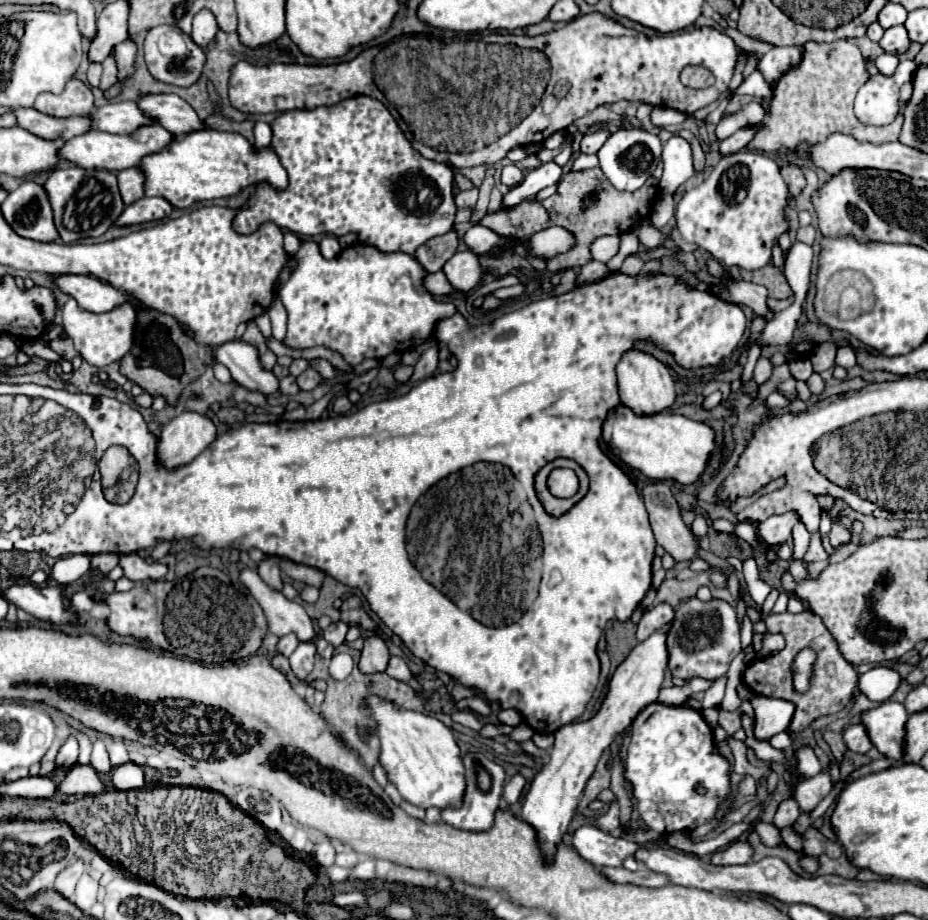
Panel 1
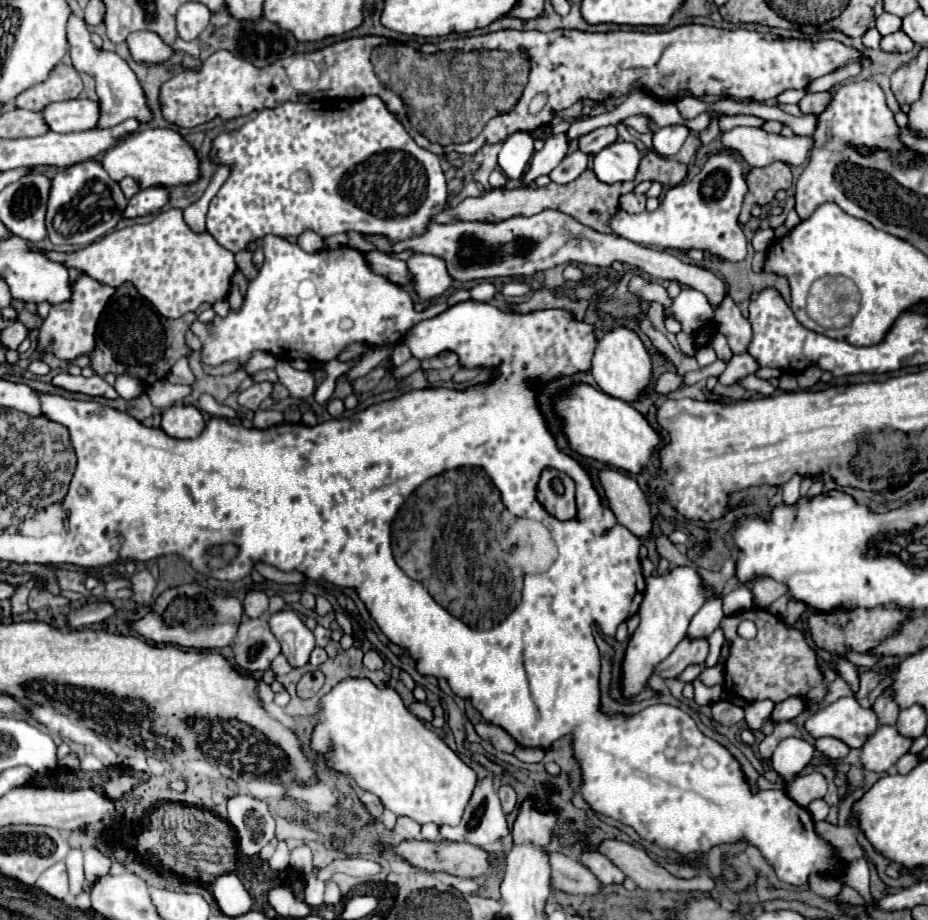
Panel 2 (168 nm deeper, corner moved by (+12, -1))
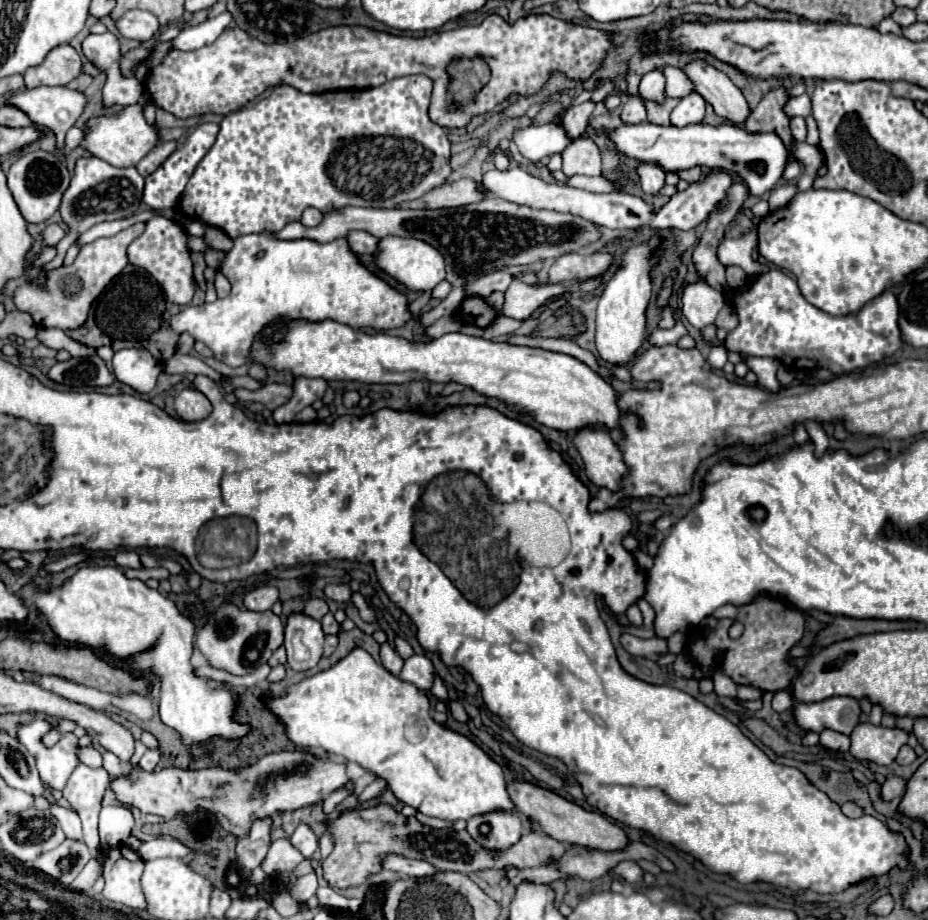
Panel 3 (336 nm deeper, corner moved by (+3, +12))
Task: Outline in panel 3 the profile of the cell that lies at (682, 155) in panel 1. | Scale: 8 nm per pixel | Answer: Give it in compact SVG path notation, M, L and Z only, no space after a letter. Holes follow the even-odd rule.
M698 92L682 98L680 104L670 114L672 126L682 128L688 124L700 124L704 118L704 106L706 106L706 102L704 102L704 98L700 98Z

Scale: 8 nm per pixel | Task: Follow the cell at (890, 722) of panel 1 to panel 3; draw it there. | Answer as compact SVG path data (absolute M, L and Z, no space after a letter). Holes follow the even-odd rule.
M832 696L822 702L802 704L794 702L794 716L800 728L822 732L824 728L850 736L860 724L860 704L852 696Z

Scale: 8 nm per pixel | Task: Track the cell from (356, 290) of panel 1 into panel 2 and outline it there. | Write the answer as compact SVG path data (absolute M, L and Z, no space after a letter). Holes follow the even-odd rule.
M265 235L263 239L255 239L247 245L247 251L257 251L257 249L263 251L265 263L259 269L257 277L249 281L249 287L247 287L247 293L243 297L239 311L229 309L225 317L215 315L211 323L193 321L189 327L201 341L203 363L211 367L223 365L227 361L237 361L239 369L243 369L253 351L271 353L281 361L305 359L309 363L311 361L325 363L325 361L335 359L351 343L365 343L365 345L399 343L411 327L447 309L447 305L443 303L443 305L435 305L435 307L429 307L417 313L413 309L411 295L403 291L401 287L397 287L395 283L391 283L389 279L375 275L367 267L363 253L353 247L323 249L317 253L307 253L293 241L287 241L275 235Z

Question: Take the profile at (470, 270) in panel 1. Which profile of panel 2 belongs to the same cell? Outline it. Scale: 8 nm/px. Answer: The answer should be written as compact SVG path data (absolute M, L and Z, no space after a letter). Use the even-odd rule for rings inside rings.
M415 253L405 263L407 263L407 271L413 277L411 287L419 299L433 299L451 289L453 281L447 273L443 259Z

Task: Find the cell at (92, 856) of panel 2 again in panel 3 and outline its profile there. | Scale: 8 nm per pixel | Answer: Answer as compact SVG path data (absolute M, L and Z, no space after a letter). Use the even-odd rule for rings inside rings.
M110 804L100 810L100 846L110 850L126 844L130 830L134 826L132 812L120 804Z

